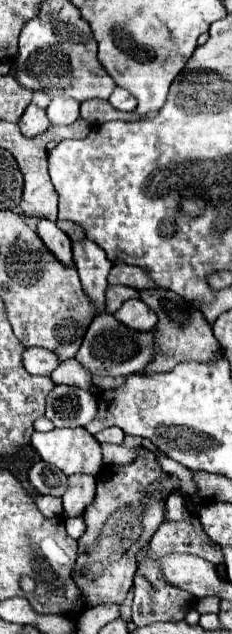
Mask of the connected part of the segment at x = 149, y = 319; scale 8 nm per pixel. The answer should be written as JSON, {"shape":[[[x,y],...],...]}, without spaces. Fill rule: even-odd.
{"shape":[[[126,300],[116,312],[114,318],[128,328],[138,332],[152,332],[156,326],[156,314],[142,300]]]}

